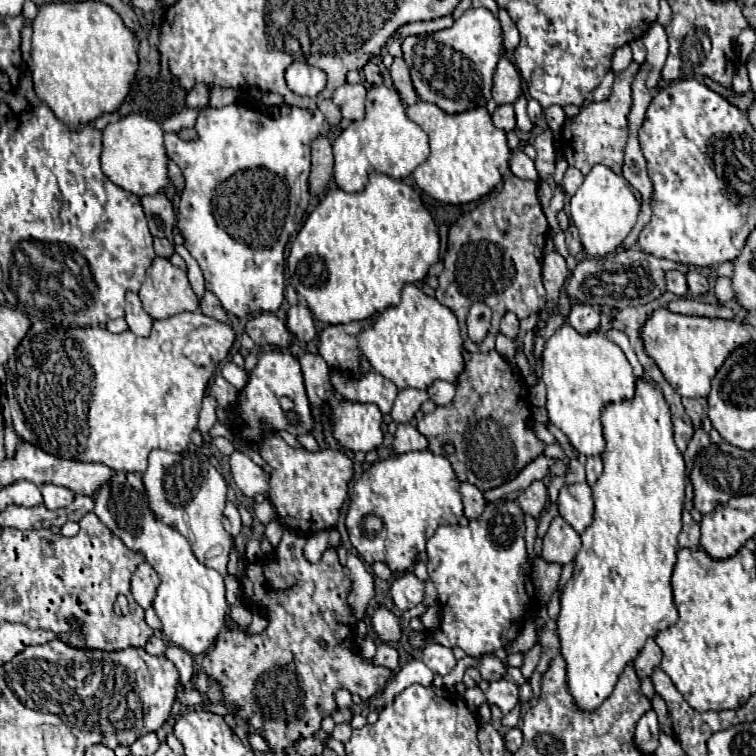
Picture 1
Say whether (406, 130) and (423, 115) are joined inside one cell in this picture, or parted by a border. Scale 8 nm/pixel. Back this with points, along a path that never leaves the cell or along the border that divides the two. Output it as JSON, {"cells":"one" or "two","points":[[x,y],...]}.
{"cells":"two","points":[[406,105],[407,116],[413,122],[419,124],[427,133],[430,146],[429,157],[423,164],[419,164],[415,168],[412,176]]}

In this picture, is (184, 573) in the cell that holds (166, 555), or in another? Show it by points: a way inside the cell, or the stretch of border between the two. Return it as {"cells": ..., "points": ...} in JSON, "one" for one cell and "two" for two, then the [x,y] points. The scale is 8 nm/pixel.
{"cells":"one","points":[[184,572]]}

